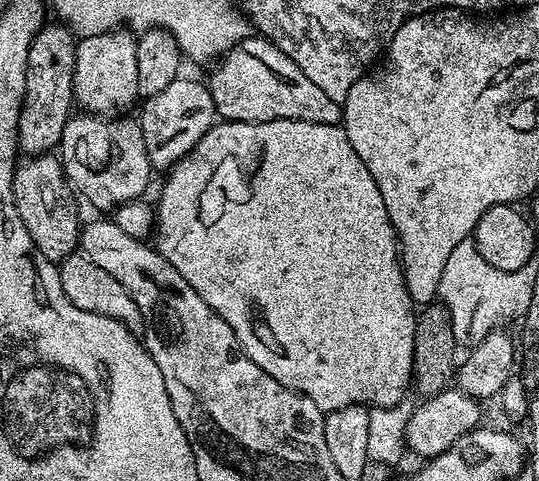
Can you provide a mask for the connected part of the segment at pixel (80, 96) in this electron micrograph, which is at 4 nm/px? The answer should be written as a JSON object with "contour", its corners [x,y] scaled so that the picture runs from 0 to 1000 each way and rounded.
{"contour":[[[212,62],[186,67],[174,75],[154,75],[143,83],[143,119],[135,148],[135,206],[145,227],[174,241],[215,245],[241,231],[247,214],[256,214],[258,202],[258,129],[250,123],[254,110],[254,75],[239,62]]]}

